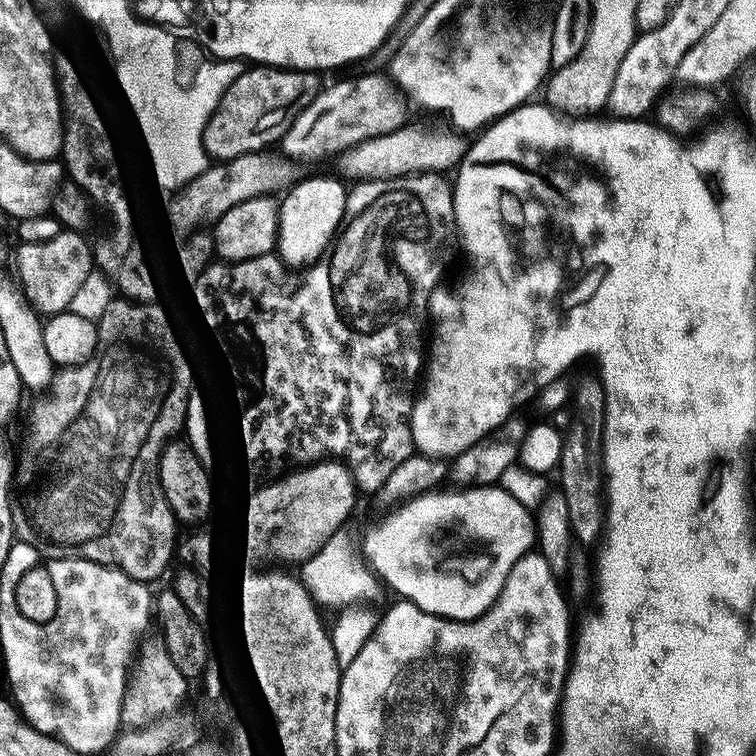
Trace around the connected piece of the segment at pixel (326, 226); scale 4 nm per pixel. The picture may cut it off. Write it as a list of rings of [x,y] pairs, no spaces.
[[[312,176],[309,180],[302,180],[293,183],[287,189],[288,197],[282,200],[278,255],[288,266],[308,266],[319,261],[329,251],[348,207],[348,192],[338,181],[328,176]]]

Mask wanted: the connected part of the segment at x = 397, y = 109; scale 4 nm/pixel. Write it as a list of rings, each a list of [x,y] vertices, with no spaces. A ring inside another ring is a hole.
[[[387,75],[360,76],[356,81],[340,80],[329,88],[328,85],[321,87],[314,102],[300,111],[296,121],[278,141],[279,147],[284,147],[283,155],[293,162],[320,160],[323,156],[339,157],[348,148],[405,127],[403,103],[405,101]]]

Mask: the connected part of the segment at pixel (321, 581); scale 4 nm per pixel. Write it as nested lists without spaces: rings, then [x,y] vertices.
[[[346,528],[336,531],[311,559],[303,561],[300,570],[301,580],[307,585],[313,599],[321,605],[345,608],[364,603],[374,606],[374,603],[383,598],[384,592],[386,593],[385,585],[368,567],[357,541],[355,544],[348,531]]]

